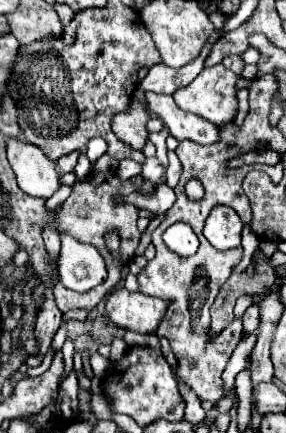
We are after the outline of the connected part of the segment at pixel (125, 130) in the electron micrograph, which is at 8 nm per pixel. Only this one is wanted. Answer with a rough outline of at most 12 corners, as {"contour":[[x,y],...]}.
{"contour":[[132,100],[132,110],[116,114],[112,132],[132,150],[148,138],[148,110]]}

